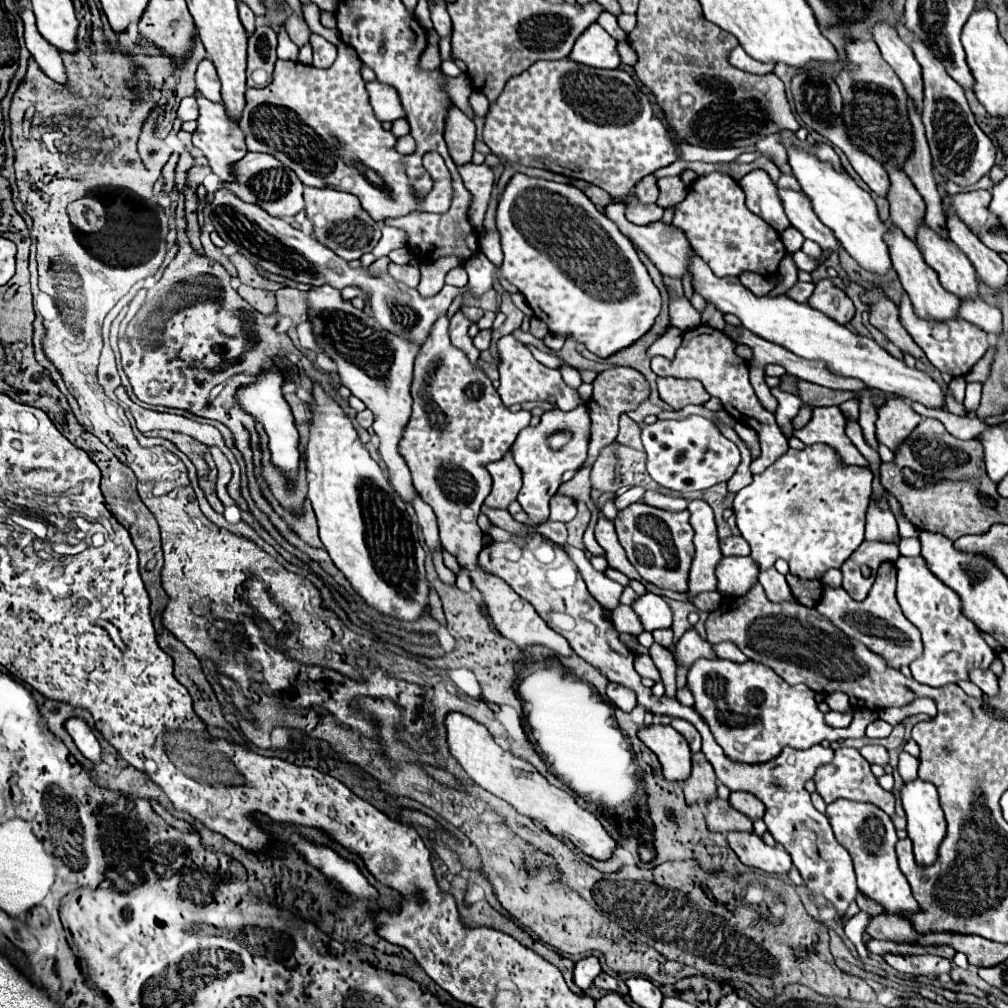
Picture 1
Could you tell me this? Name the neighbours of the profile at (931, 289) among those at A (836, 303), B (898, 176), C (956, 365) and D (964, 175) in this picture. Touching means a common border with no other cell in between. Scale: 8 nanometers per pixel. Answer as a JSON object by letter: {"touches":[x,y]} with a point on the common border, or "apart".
{"A":"apart","B":{"touches":[901,230]},"C":{"touches":[914,309]},"D":"apart"}

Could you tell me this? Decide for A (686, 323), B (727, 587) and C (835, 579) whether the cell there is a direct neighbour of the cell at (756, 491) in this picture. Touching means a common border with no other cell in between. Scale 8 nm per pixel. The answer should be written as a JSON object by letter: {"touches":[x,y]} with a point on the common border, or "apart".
{"A":"apart","B":{"touches":[755,561]},"C":{"touches":[829,569]}}

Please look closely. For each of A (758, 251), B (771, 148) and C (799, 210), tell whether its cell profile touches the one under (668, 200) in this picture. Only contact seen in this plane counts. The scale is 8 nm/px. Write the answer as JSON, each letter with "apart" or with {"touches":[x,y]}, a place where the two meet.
{"A":{"touches":[684,197]},"B":"apart","C":"apart"}

